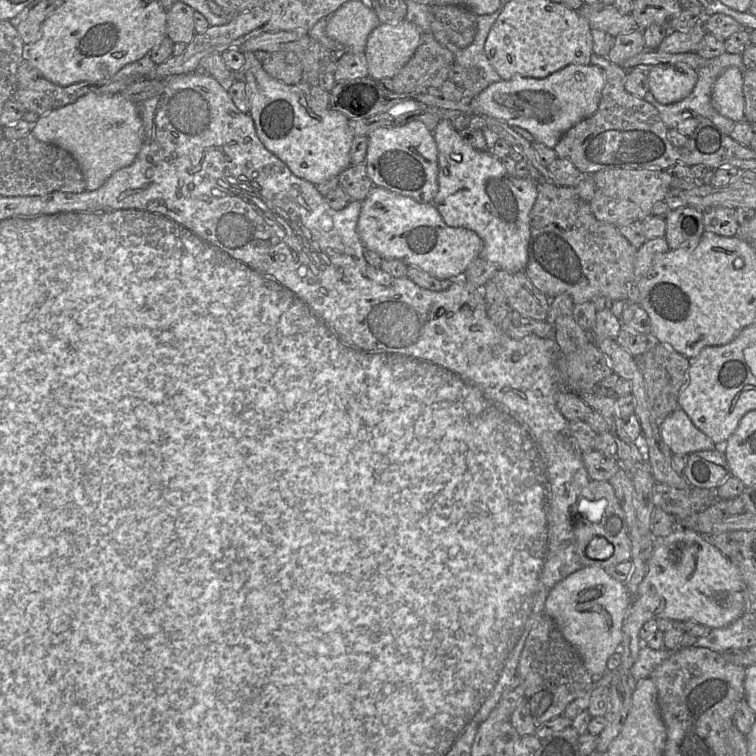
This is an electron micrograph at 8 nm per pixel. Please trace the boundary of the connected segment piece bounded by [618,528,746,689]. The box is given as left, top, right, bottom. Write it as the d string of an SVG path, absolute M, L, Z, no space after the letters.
M675 528L664 538L655 538L656 546L649 560L648 572L638 587L636 596L629 608L623 624L623 639L618 652L621 655L620 667L628 676L628 683L635 688L631 667L636 661L642 641L639 633L642 626L651 619L670 619L673 621L695 621L712 629L723 628L738 620L745 613L746 584L738 567L723 555L709 539L694 530Z

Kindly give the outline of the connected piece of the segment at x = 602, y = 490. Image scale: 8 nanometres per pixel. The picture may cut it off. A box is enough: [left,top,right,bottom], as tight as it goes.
[574,480,631,569]

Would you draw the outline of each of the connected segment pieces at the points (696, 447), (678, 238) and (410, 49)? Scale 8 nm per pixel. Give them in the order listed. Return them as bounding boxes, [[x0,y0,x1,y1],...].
[[659,408,717,454],[664,205,705,250],[365,19,421,81]]

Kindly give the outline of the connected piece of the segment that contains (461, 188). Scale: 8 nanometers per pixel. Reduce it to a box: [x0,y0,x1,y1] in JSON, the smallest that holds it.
[432,119,537,272]

